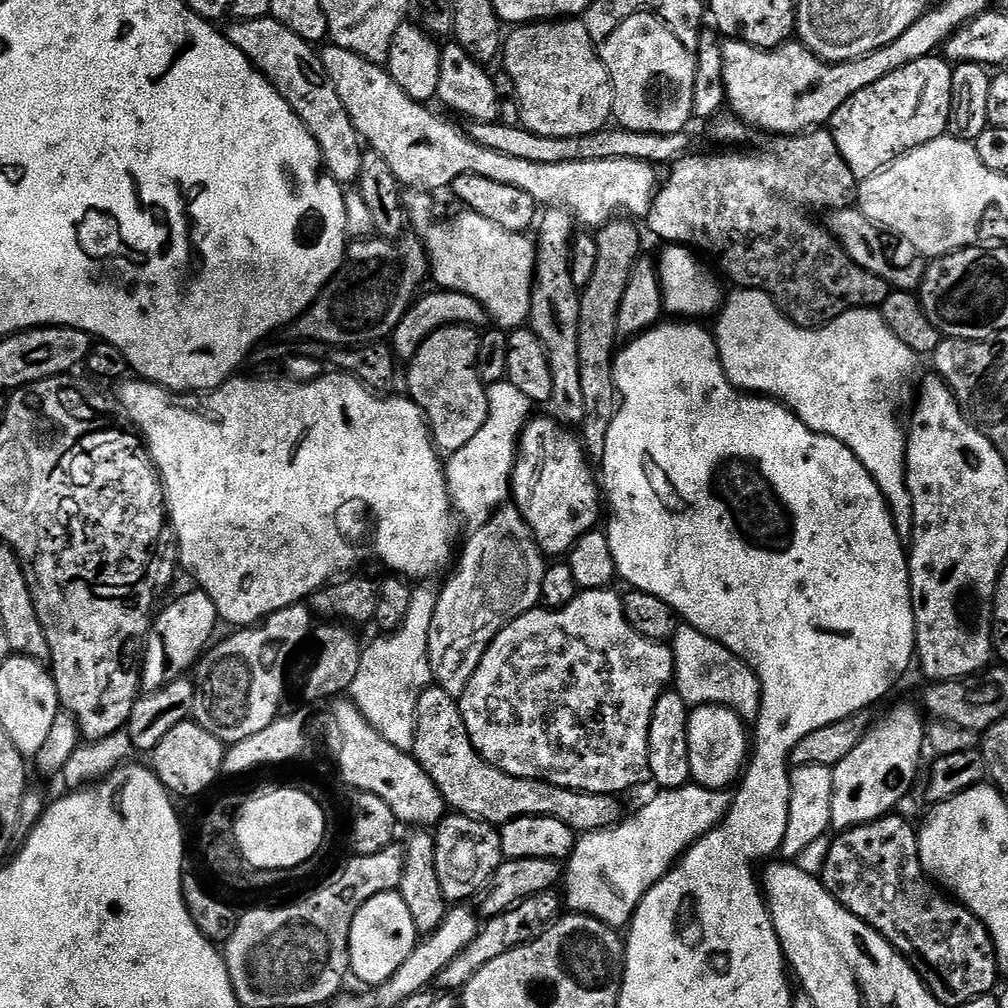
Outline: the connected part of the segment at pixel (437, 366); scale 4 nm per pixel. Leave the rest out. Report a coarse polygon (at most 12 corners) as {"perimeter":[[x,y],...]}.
{"perimeter":[[440,328],[407,365],[437,453],[488,417],[481,333]]}

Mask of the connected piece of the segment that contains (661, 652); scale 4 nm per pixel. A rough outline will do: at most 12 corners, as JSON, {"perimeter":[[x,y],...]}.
{"perimeter":[[608,588],[537,606],[458,698],[493,768],[652,780],[676,671]]}

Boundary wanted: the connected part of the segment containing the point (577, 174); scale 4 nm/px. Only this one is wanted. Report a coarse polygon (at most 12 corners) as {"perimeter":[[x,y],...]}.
{"perimeter":[[333,43],[318,52],[354,130],[401,185],[481,176],[588,230],[647,217],[653,165],[535,164],[486,150]]}

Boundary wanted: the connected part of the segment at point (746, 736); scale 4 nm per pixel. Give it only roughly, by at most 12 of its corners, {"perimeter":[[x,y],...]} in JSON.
{"perimeter":[[717,704],[691,709],[692,780],[727,789],[750,756],[750,732]]}

